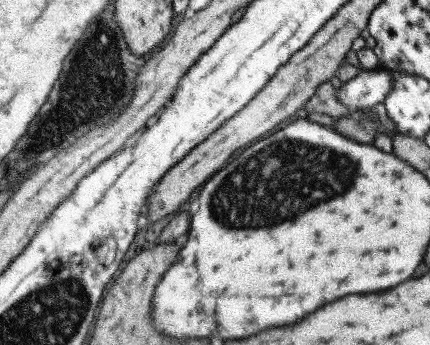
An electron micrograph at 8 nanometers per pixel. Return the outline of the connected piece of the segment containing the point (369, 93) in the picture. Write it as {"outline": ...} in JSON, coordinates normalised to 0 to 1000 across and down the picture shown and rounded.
{"outline":[[[900,200],[835,206],[826,223],[795,238],[781,261],[788,299],[823,325],[842,310],[863,310],[893,290],[912,255],[912,223]]]}

